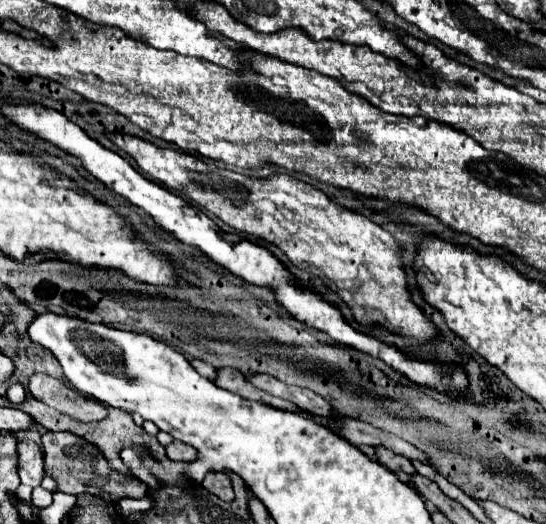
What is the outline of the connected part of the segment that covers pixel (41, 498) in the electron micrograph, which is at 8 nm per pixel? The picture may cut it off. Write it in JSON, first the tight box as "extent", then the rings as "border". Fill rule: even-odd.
{"extent":[32,486,52,508],"border":[[[42,486],[34,488],[34,490],[32,490],[32,504],[34,504],[36,508],[46,508],[46,506],[50,506],[50,504],[52,504],[52,492],[44,490]]]}

